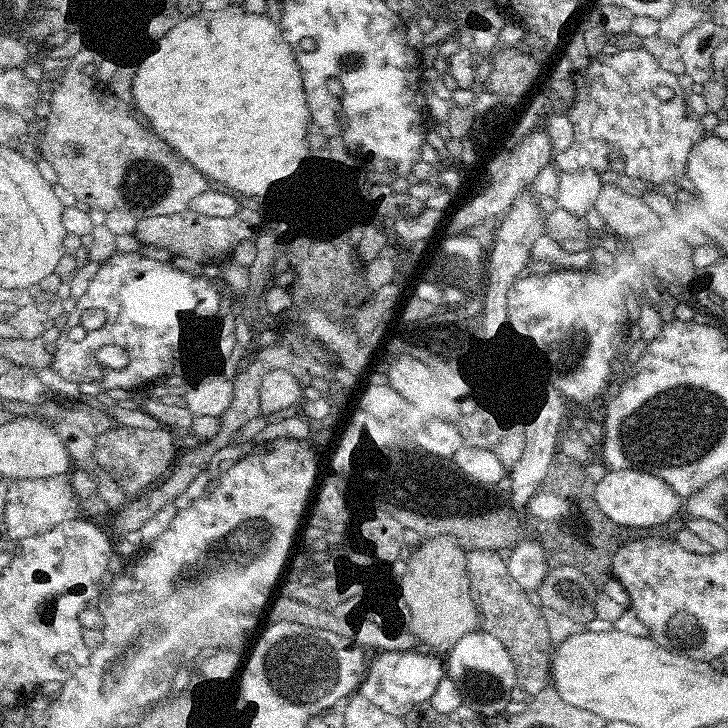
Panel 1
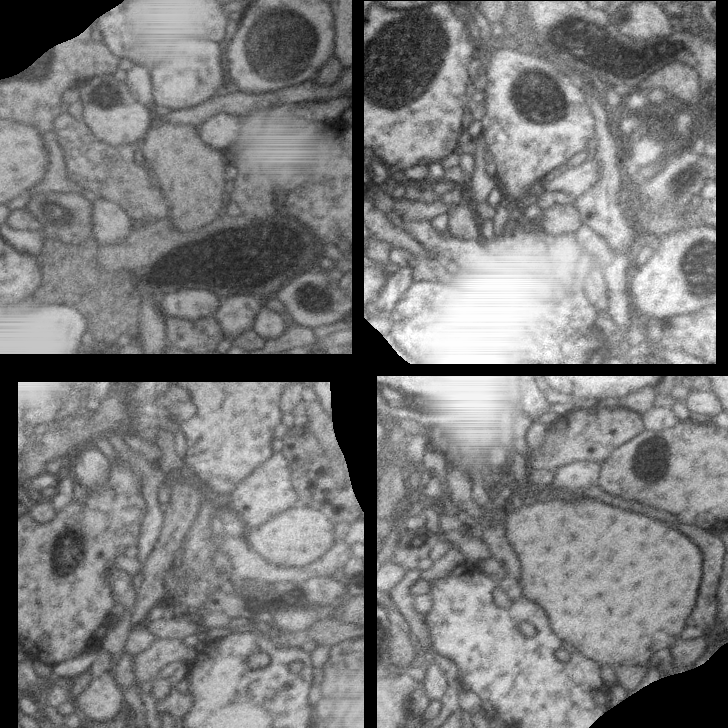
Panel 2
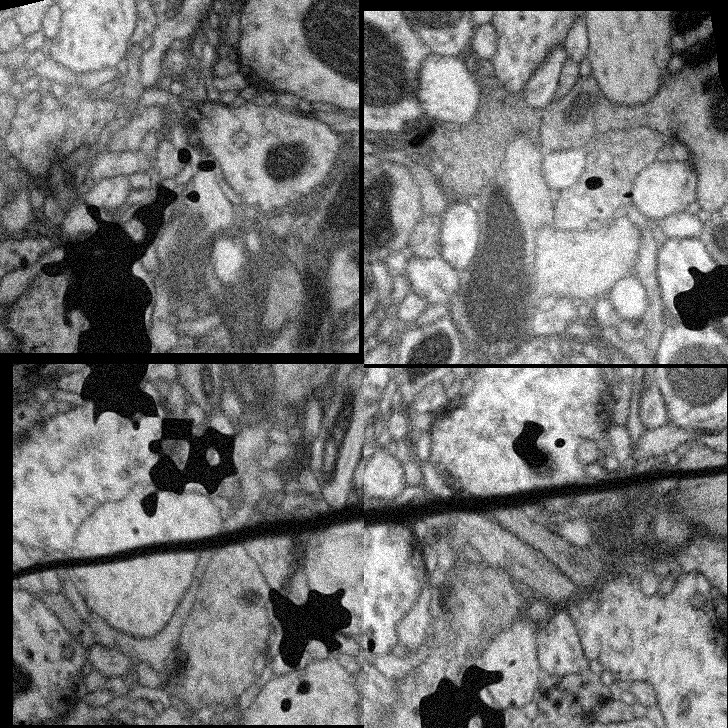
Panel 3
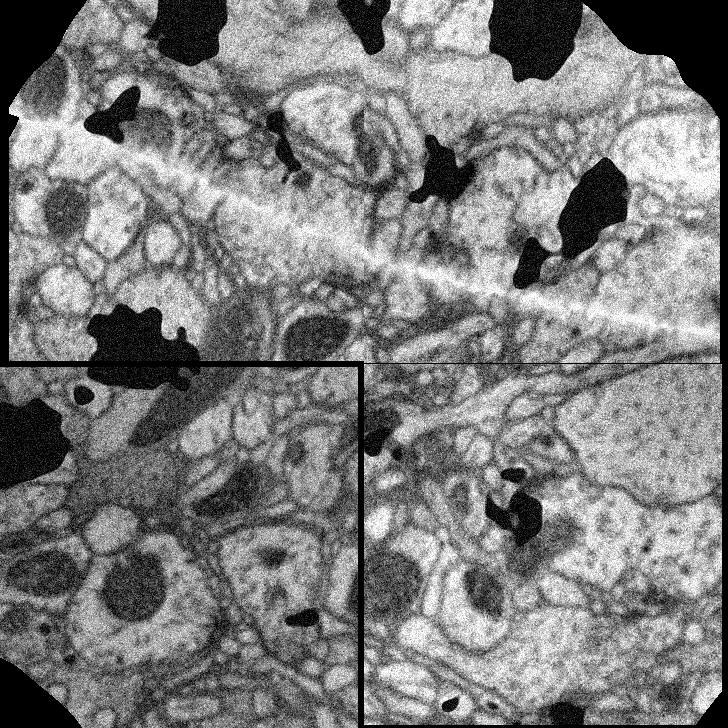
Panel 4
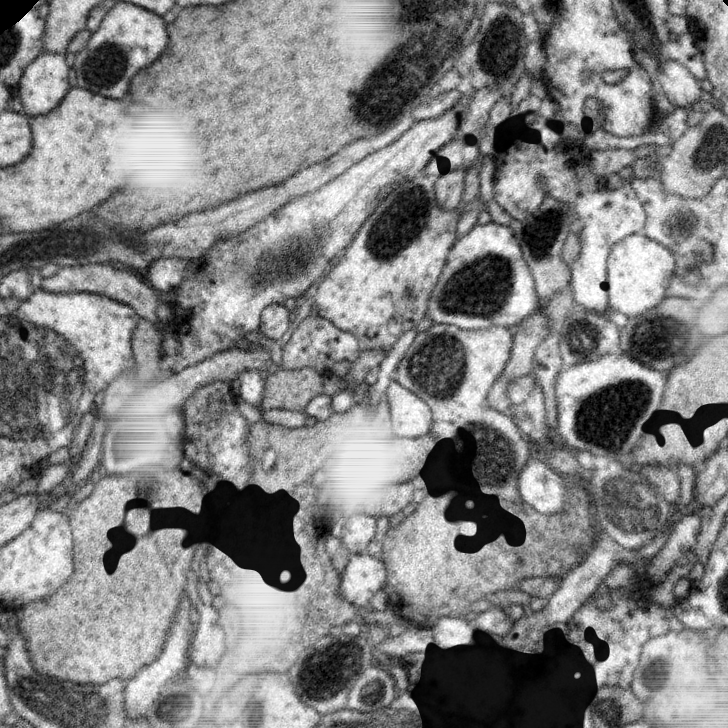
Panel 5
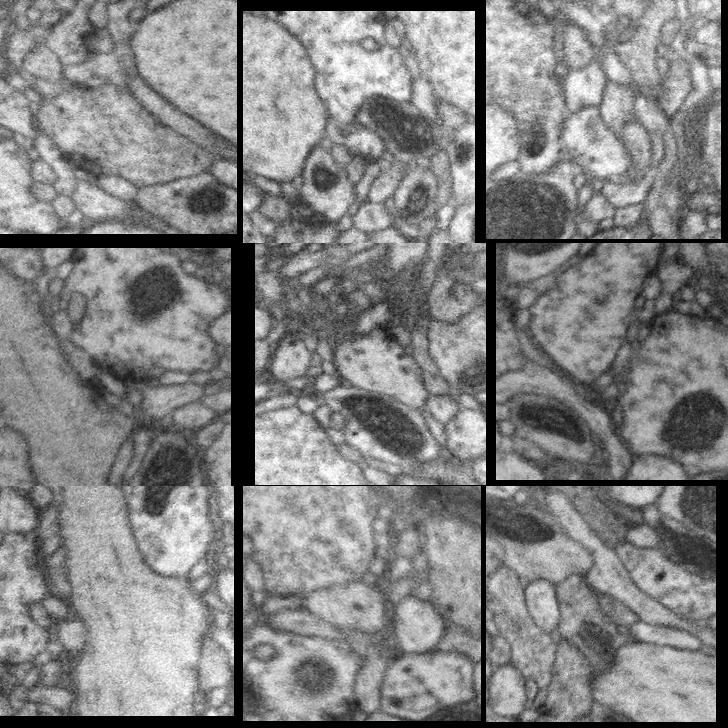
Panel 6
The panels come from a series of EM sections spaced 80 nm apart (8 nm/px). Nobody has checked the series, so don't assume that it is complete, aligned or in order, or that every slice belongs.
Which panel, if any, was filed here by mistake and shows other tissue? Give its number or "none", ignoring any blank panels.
5

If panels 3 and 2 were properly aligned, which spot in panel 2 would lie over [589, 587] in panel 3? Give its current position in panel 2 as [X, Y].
[203, 469]

